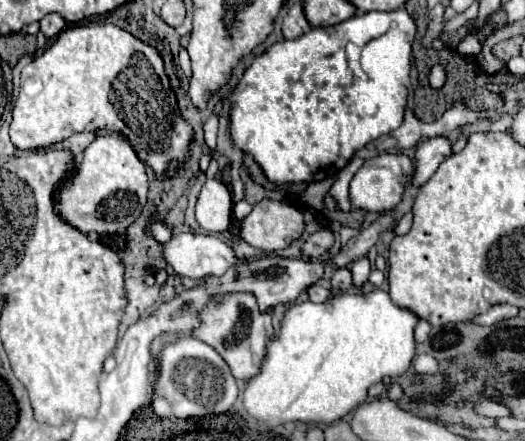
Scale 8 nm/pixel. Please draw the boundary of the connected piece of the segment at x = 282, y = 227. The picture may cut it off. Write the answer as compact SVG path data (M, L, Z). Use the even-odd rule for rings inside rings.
M262 199L240 221L238 237L262 251L280 251L296 241L304 231L302 213L274 199Z

